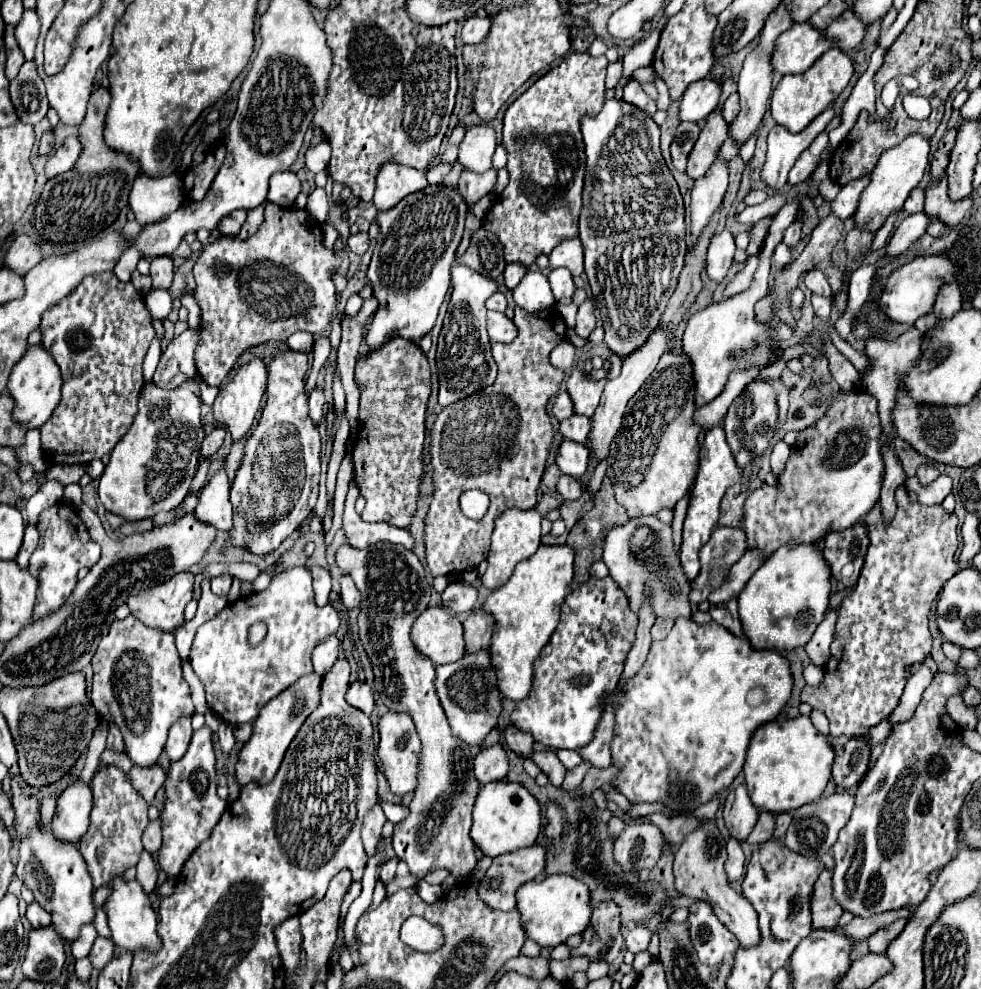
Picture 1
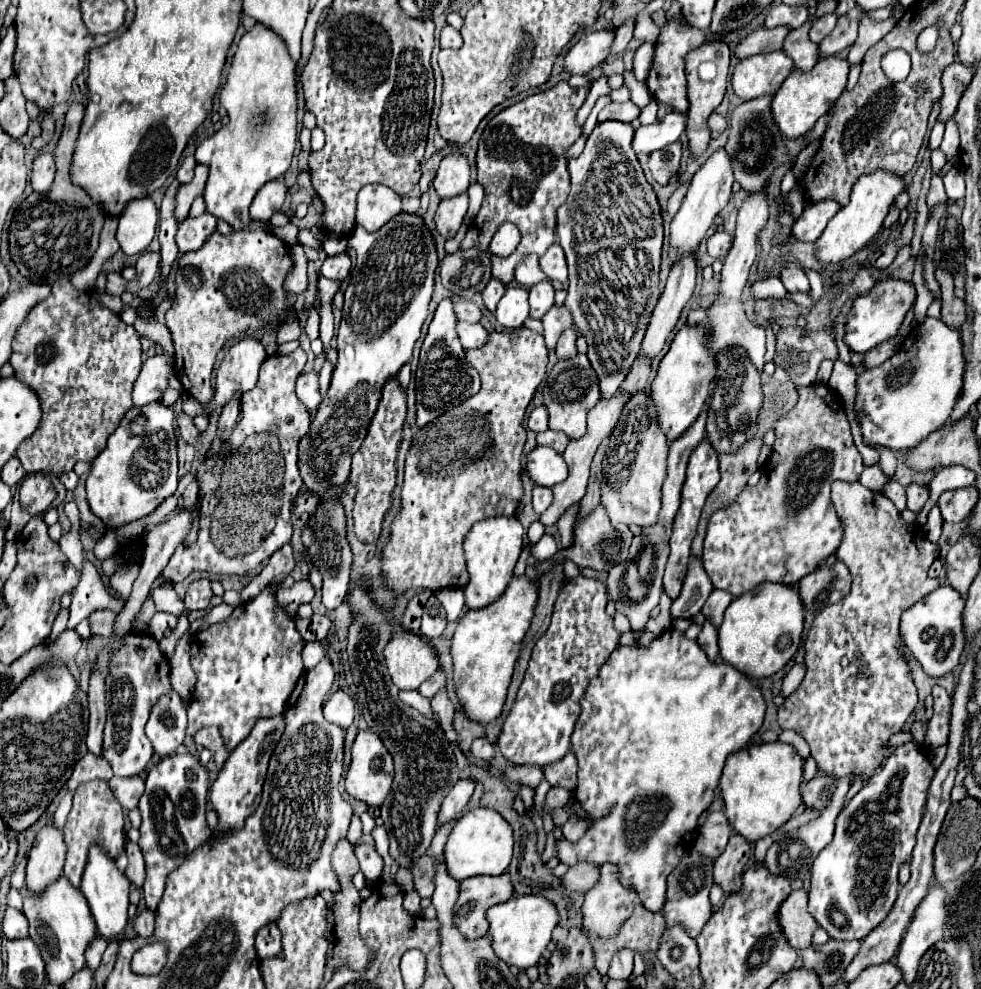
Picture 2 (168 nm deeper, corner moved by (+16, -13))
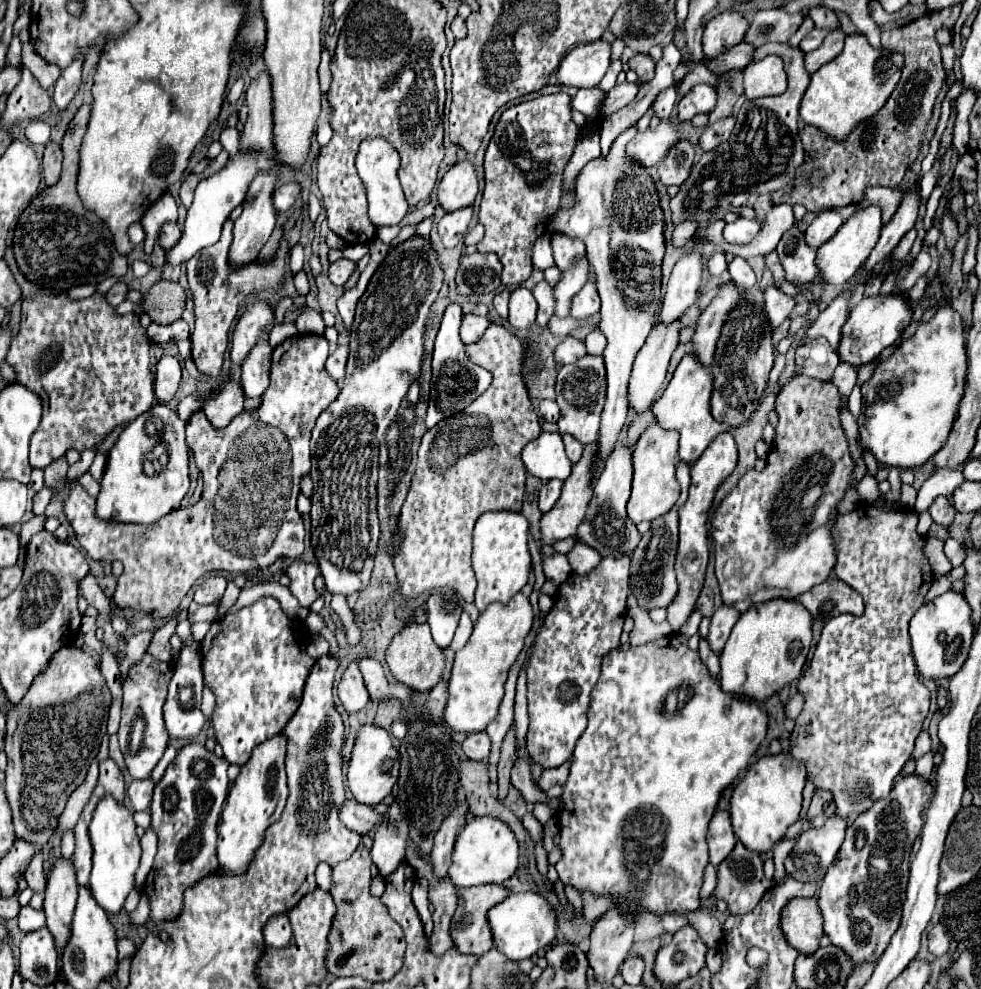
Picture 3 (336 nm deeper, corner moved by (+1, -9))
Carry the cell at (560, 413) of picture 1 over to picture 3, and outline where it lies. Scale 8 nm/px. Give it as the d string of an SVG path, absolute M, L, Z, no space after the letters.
M543 400L539 406L539 412L545 422L557 422L559 420L559 406L553 400Z

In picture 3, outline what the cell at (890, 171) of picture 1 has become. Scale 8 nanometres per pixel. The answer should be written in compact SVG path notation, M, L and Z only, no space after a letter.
M871 204L867 208L857 208L843 222L843 226L837 230L837 234L819 248L817 266L821 270L823 280L829 284L845 284L859 270L859 266L867 260L871 250L875 248L881 228L883 228L883 224L881 224L881 208L879 206Z

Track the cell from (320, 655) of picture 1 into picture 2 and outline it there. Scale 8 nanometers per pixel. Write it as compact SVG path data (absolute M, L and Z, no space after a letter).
M306 642L304 650L302 650L302 660L304 660L304 668L310 670L312 666L316 666L316 662L320 662L320 658L324 658L324 648L320 642Z

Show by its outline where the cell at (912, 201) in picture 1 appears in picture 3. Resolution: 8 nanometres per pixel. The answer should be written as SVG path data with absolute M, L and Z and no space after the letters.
M869 188L865 192L865 198L859 202L859 206L879 204L883 210L883 222L887 224L895 216L899 202L903 202L903 194L907 194L907 192L899 190L899 188L895 188L895 190L893 188Z

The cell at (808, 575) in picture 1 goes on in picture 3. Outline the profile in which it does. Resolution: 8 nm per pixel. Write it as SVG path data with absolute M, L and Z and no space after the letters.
M775 598L775 602L751 606L751 610L741 614L733 626L733 632L721 652L721 688L725 692L747 694L757 702L763 702L783 686L791 684L801 674L809 654L811 624L811 614L807 614L797 600L787 602L785 598Z

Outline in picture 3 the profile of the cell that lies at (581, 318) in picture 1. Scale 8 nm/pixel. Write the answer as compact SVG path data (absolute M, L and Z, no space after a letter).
M567 336L557 348L555 348L555 360L563 366L563 364L573 364L579 358L583 358L587 354L583 340L575 338L575 336Z

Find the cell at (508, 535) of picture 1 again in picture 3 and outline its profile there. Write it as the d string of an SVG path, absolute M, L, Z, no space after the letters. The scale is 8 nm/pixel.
M485 512L473 532L473 570L477 576L475 606L483 612L489 604L507 604L529 580L531 552L529 552L529 520L521 512Z

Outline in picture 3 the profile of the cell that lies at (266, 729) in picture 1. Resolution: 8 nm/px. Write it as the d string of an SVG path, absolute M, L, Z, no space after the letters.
M277 734L267 742L255 746L251 758L241 768L237 780L231 784L227 802L223 806L221 824L219 824L219 868L227 874L243 874L253 860L255 850L263 842L263 832L269 824L281 818L287 800L287 778L285 778L285 736Z

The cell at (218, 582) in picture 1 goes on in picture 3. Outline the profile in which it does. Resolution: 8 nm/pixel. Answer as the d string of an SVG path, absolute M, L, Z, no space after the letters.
M213 576L207 578L197 590L195 590L195 602L197 604L215 604L223 598L227 580L223 576Z

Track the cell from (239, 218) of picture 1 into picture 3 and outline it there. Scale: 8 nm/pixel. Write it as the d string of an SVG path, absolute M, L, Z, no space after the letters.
M237 152L237 156L233 160L229 160L223 170L219 170L217 174L199 182L199 186L195 190L195 200L193 200L191 208L187 210L187 220L185 220L181 240L167 252L167 260L171 264L181 264L181 262L189 260L193 254L197 254L199 250L215 244L221 236L223 222L229 218L231 210L243 202L247 186L251 184L255 174L259 170L265 170L265 168L271 168L271 166L273 164L267 162L267 158L261 156L261 154L241 154L241 152Z

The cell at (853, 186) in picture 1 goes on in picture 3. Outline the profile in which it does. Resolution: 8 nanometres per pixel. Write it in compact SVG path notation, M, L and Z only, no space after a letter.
M819 212L817 218L809 224L809 228L805 230L805 240L809 246L819 248L821 244L825 244L843 224L843 218L839 212Z

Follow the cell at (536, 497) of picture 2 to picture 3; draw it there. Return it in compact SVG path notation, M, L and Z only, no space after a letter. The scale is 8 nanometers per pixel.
M549 480L541 486L541 490L539 490L539 508L543 512L549 512L555 506L555 502L559 500L559 494L561 494L561 486L563 486L563 482L559 482L559 480Z

